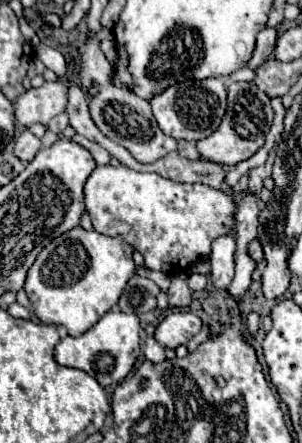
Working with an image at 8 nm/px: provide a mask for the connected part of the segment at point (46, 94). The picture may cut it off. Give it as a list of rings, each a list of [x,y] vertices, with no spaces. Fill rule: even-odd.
[[[46,81],[38,89],[28,89],[18,95],[18,123],[30,127],[34,123],[46,125],[54,115],[66,111],[68,85],[64,81]]]

